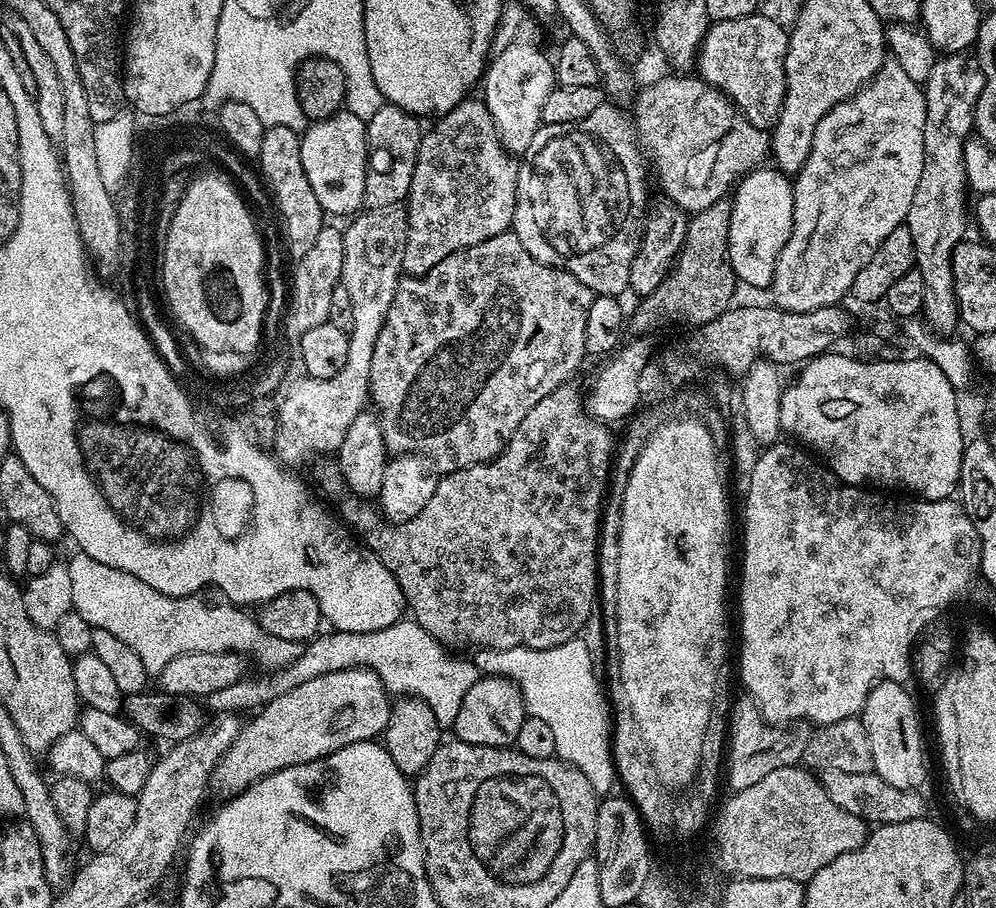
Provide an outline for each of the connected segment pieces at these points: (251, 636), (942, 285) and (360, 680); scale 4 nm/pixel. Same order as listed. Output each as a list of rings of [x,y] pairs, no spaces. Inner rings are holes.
[[[82,551],[75,555],[67,561],[73,609],[90,622],[92,629],[107,630],[126,642],[142,658],[142,666],[150,674],[159,674],[166,662],[178,658],[178,654],[191,652],[239,652],[248,658],[253,656],[264,670],[284,668],[304,653],[304,644],[274,638],[243,607],[231,602],[207,604],[199,595],[167,596],[154,590],[154,586],[146,586],[142,578],[126,574],[126,570],[94,562],[94,558]]]
[[[944,54],[939,57],[930,70],[930,78],[922,85],[926,102],[926,126],[924,127],[924,161],[922,162],[922,178],[918,178],[918,186],[914,190],[914,200],[910,202],[910,210],[906,227],[910,230],[910,238],[914,242],[916,255],[915,268],[922,274],[922,282],[926,282],[926,300],[924,302],[923,319],[928,319],[927,327],[937,334],[955,333],[958,328],[956,311],[956,295],[954,294],[954,274],[952,273],[952,251],[965,239],[964,219],[969,219],[970,212],[964,209],[964,192],[968,188],[968,179],[964,173],[964,143],[974,132],[974,92],[968,89],[968,76],[964,73],[964,64],[959,55]]]
[[[347,668],[334,674],[322,674],[322,678],[310,678],[310,682],[302,682],[302,686],[294,686],[294,690],[289,690],[288,693],[281,694],[279,698],[265,704],[253,715],[256,717],[249,724],[247,721],[241,727],[238,738],[234,740],[230,750],[226,750],[220,764],[212,772],[211,787],[216,787],[218,791],[225,792],[225,797],[231,798],[237,792],[245,792],[263,776],[269,776],[283,768],[326,758],[358,742],[375,741],[388,724],[392,706],[393,701],[382,678],[368,668]]]

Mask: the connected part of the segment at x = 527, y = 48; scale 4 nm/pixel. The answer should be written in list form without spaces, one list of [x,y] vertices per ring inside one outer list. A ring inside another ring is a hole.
[[[524,26],[506,50],[495,53],[482,77],[482,99],[496,123],[506,151],[523,154],[542,123],[542,102],[557,87],[553,61],[536,45],[536,36]]]

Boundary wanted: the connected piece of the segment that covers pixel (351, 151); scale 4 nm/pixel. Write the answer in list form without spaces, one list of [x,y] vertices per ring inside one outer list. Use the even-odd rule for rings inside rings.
[[[341,110],[330,118],[309,123],[300,138],[302,150],[302,170],[306,170],[306,179],[318,197],[318,206],[329,217],[351,217],[361,211],[366,186],[366,170],[368,169],[368,130],[365,121],[359,120],[353,112]]]

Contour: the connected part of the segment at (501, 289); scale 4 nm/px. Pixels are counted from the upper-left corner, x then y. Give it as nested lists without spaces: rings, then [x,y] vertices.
[[[511,230],[494,234],[494,238],[486,238],[474,246],[458,250],[450,254],[450,258],[442,258],[442,262],[438,262],[438,266],[434,266],[434,270],[430,270],[425,276],[401,279],[392,308],[384,320],[384,329],[378,334],[374,358],[370,358],[368,379],[368,394],[371,403],[376,403],[374,411],[380,417],[382,438],[389,453],[423,456],[440,474],[456,472],[459,468],[469,468],[495,458],[507,446],[514,430],[518,430],[522,418],[526,418],[526,414],[530,414],[530,410],[534,410],[534,406],[538,406],[538,402],[542,402],[546,394],[569,383],[576,367],[586,360],[586,314],[590,314],[593,295],[588,285],[578,282],[578,278],[565,268],[555,268],[534,259]]]

